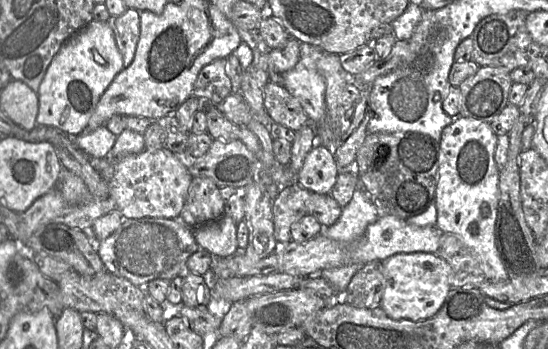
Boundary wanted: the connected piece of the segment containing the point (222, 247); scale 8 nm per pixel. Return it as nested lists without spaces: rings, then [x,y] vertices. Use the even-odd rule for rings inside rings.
[[[229,217],[218,220],[194,230],[194,237],[200,248],[220,257],[230,257],[237,253],[237,224]]]

